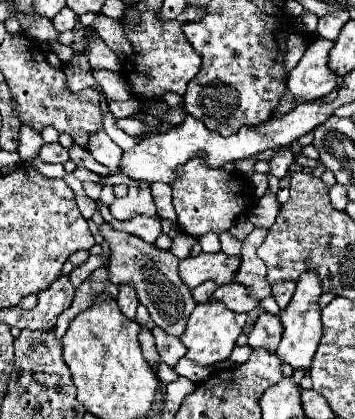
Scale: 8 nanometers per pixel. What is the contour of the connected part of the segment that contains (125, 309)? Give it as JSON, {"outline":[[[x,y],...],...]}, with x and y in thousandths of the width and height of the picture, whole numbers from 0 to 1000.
{"outline":[[[338,680],[338,699],[332,699],[332,733],[338,742],[361,757],[377,761],[383,757],[383,728],[389,728],[389,709],[383,709],[383,690],[372,680]]]}

